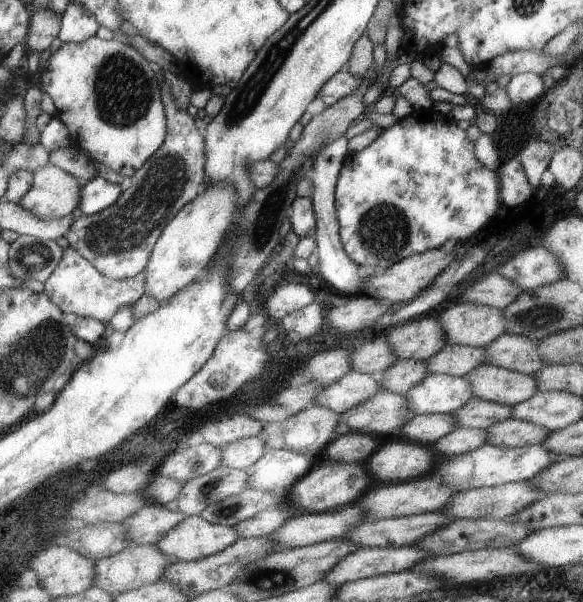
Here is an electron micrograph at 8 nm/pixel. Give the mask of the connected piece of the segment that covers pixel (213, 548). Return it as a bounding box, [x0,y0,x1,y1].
[157,515,241,561]

